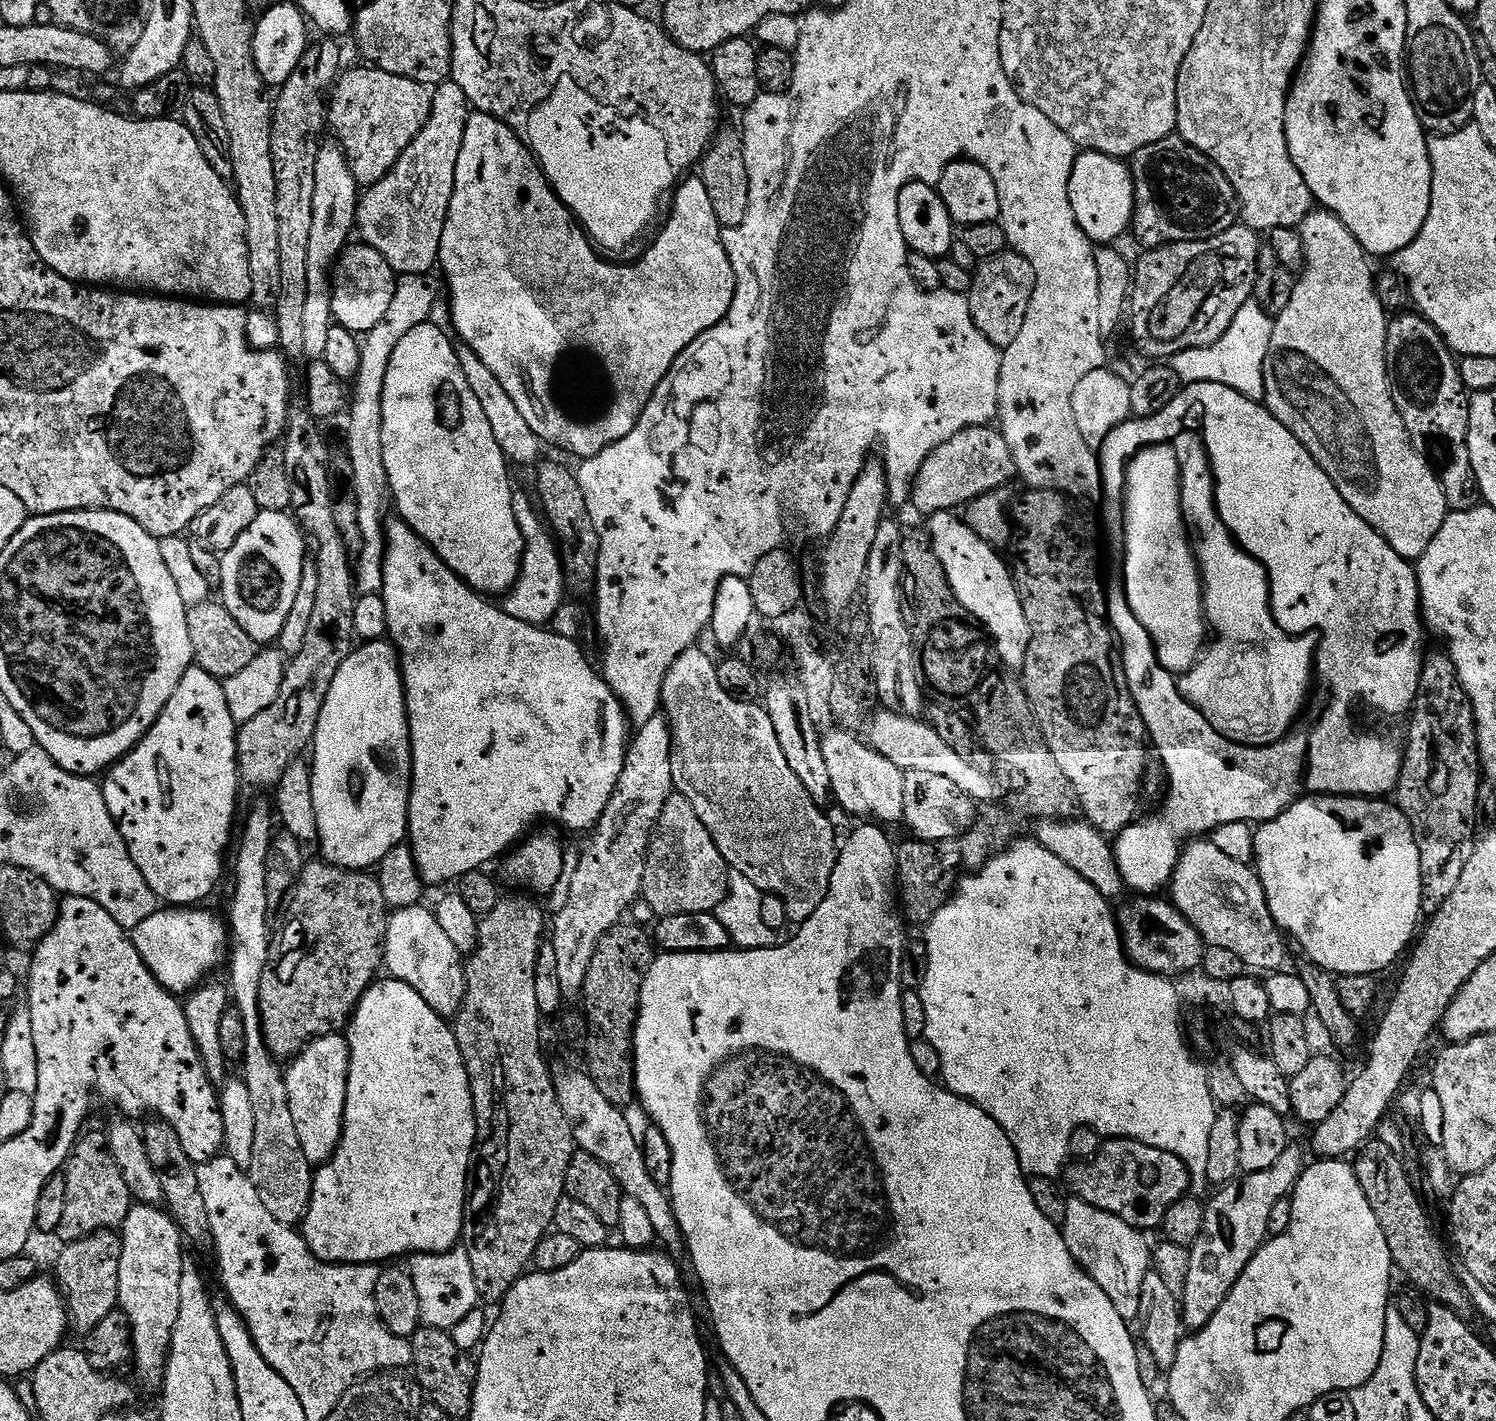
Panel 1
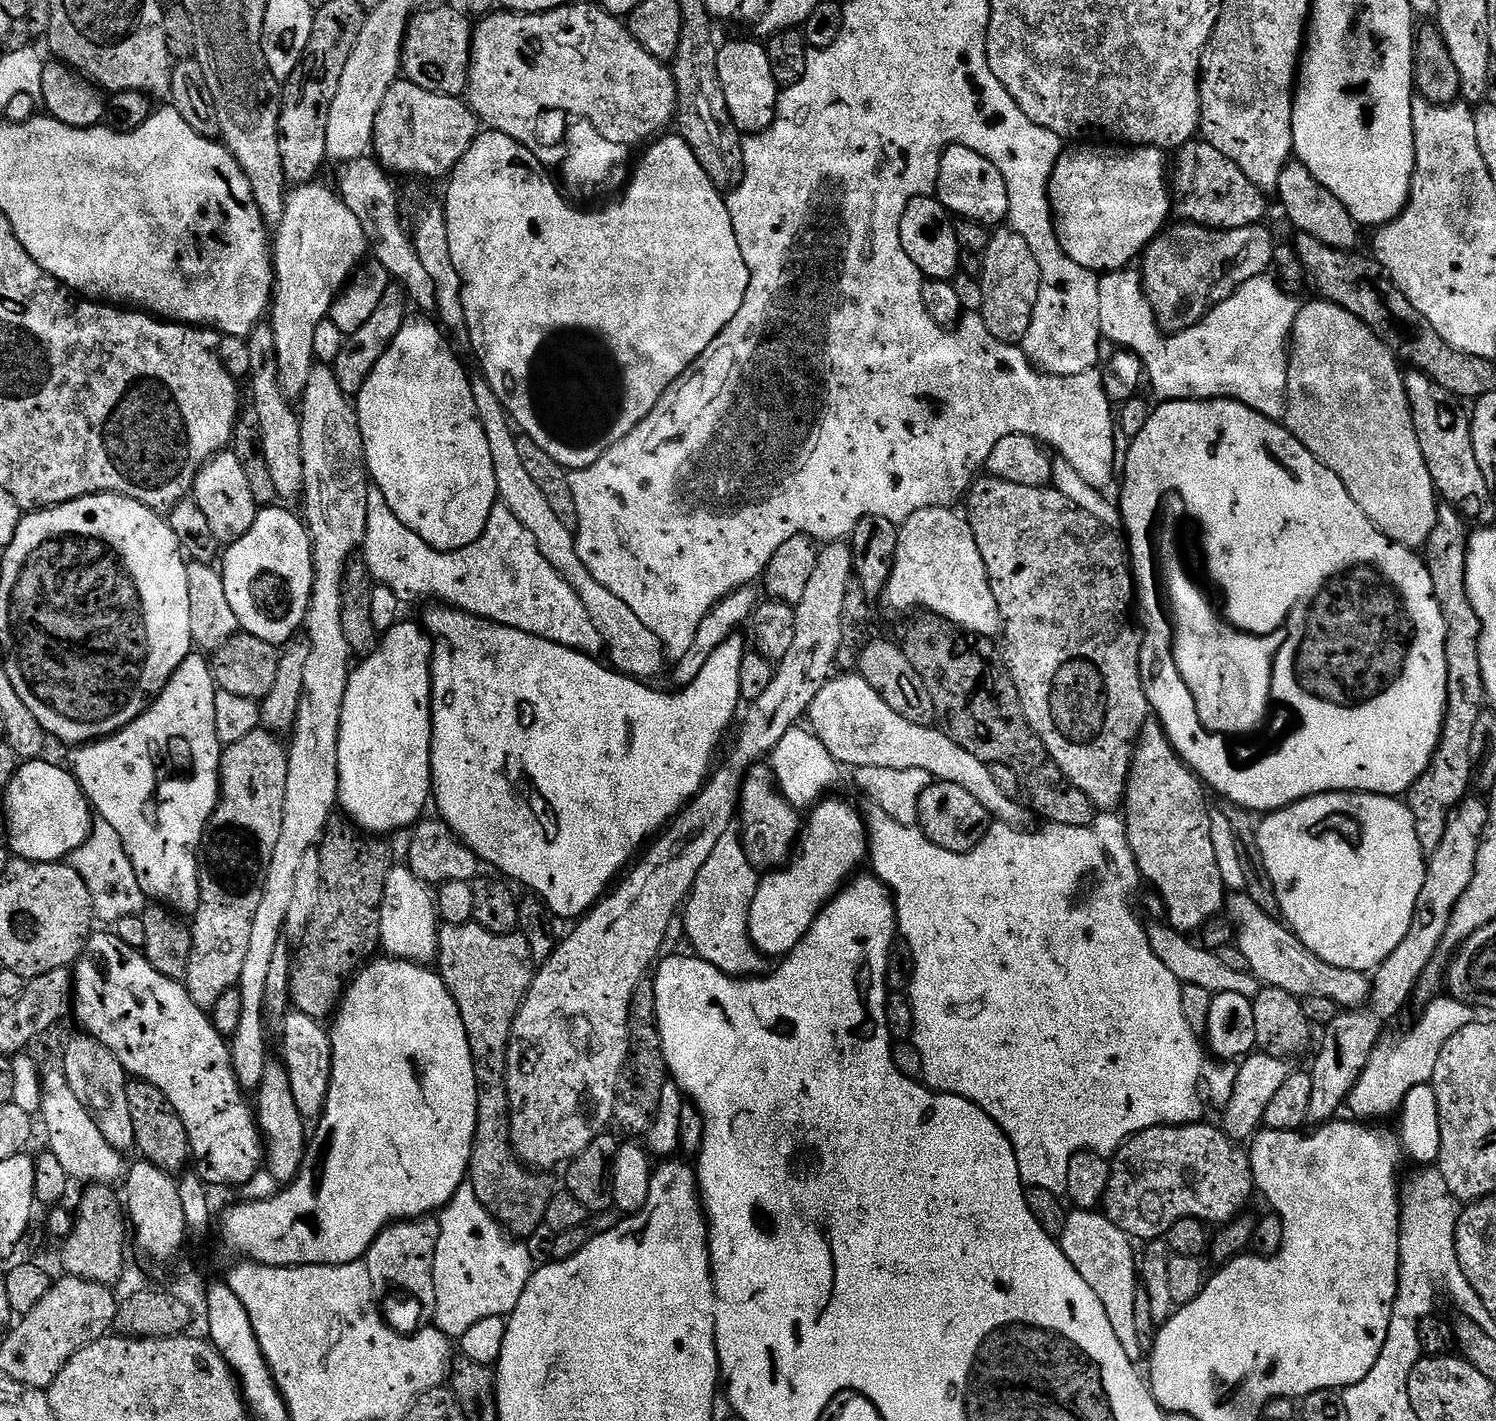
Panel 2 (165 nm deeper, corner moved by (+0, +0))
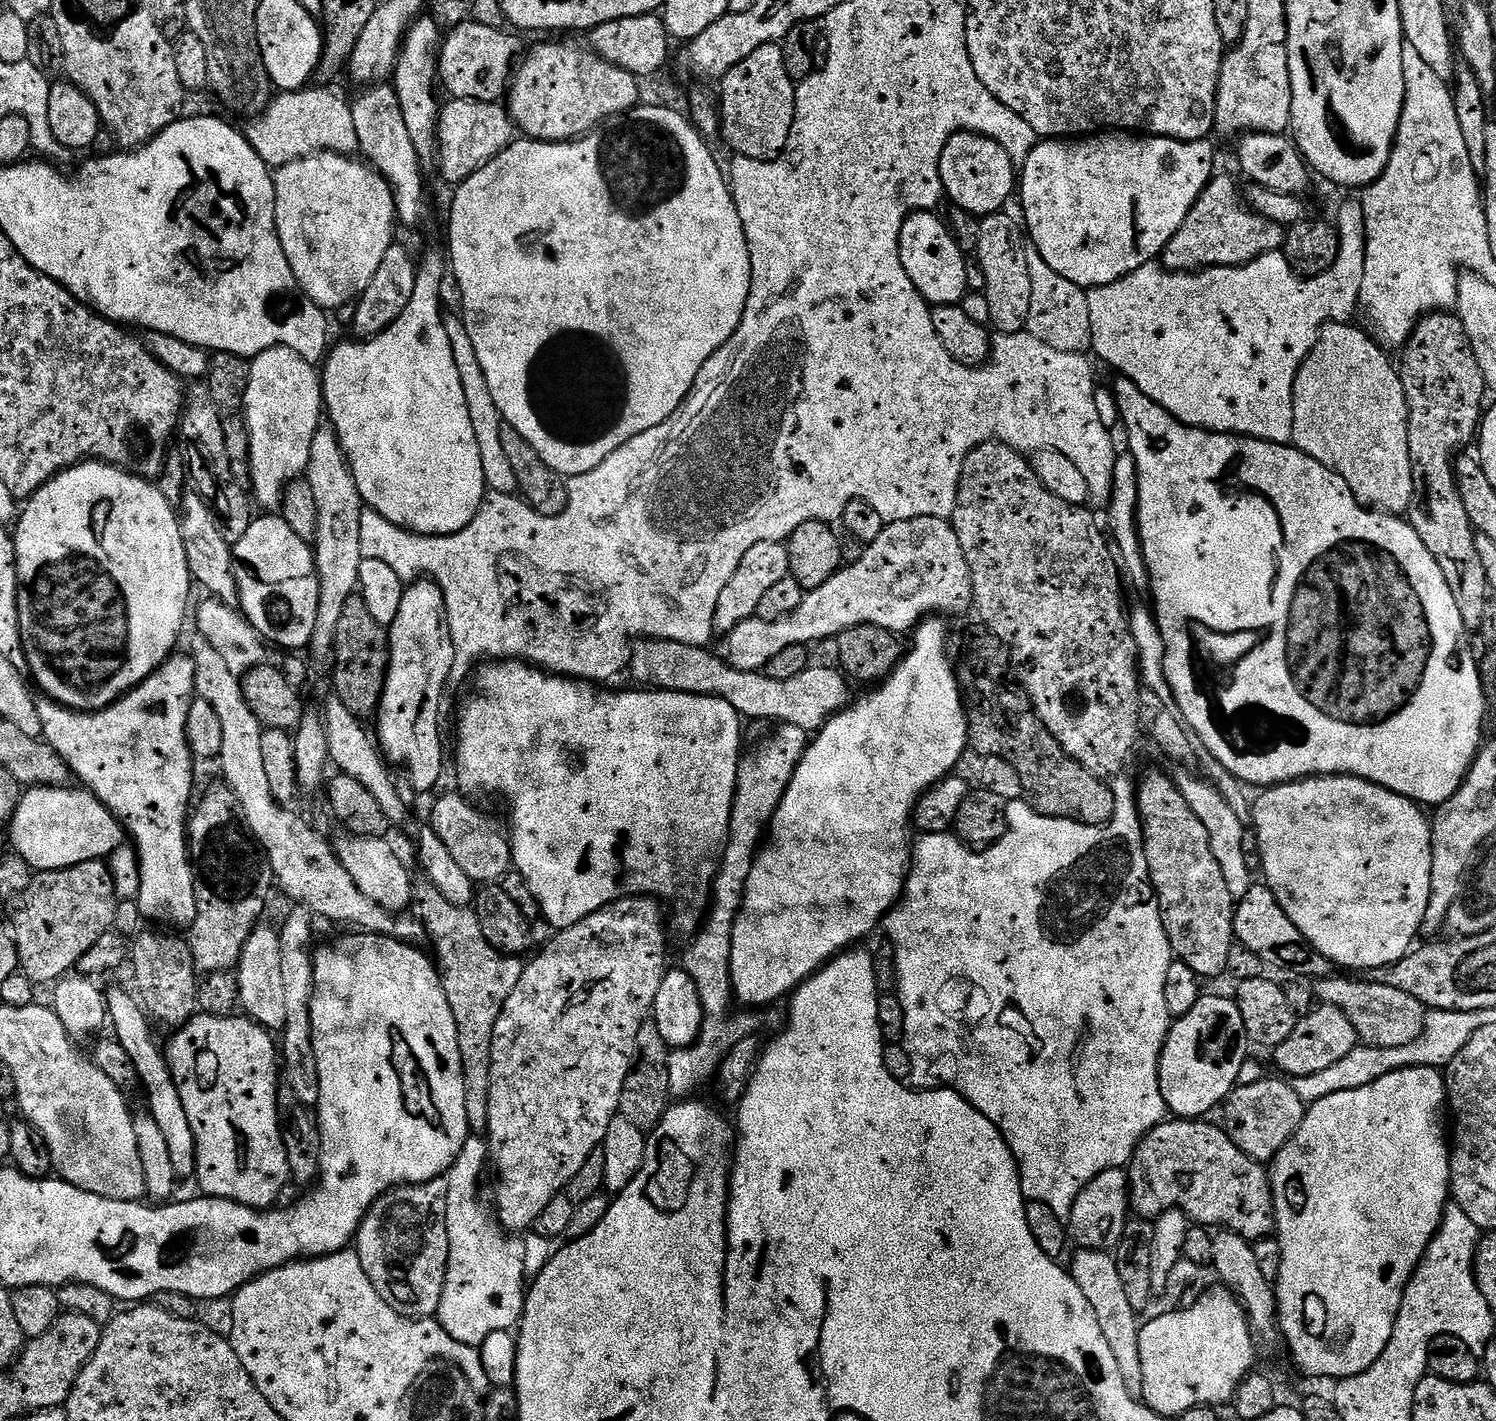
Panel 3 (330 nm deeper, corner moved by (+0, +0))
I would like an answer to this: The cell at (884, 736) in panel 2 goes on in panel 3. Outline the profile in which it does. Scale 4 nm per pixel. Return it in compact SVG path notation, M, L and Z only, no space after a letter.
M641 639L633 643L630 648L630 655L626 665L627 671L632 671L632 676L637 680L637 685L647 686L652 690L663 690L665 692L681 692L682 694L698 694L699 696L713 696L722 698L734 706L734 710L741 718L748 716L752 720L780 720L781 725L789 724L798 726L810 734L815 734L824 727L825 720L831 720L838 712L849 707L848 685L849 681L835 667L816 668L810 666L802 674L798 674L789 680L774 680L760 672L740 671L732 668L723 659L707 647L695 648L689 644L679 644L669 640Z

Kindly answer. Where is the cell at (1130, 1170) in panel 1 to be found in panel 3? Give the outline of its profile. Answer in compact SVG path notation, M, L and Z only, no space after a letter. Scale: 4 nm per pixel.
M1169 1119L1157 1124L1140 1139L1134 1150L1131 1162L1126 1169L1128 1174L1128 1199L1130 1208L1137 1217L1155 1221L1157 1216L1179 1208L1188 1215L1193 1225L1213 1226L1237 1232L1243 1240L1255 1242L1267 1240L1276 1231L1276 1212L1272 1208L1272 1182L1270 1172L1261 1161L1251 1160L1246 1153L1238 1150L1227 1132L1219 1123L1204 1124L1203 1119Z

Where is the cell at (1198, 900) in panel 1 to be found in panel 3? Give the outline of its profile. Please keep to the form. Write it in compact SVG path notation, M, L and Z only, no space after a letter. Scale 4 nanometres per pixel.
M1333 974L1328 979L1317 979L1314 996L1320 1004L1329 1004L1346 1014L1354 1026L1357 1037L1369 1048L1393 1048L1414 1042L1424 1032L1426 1009L1418 998L1410 998L1394 986L1374 985L1363 978L1347 980L1344 976Z

